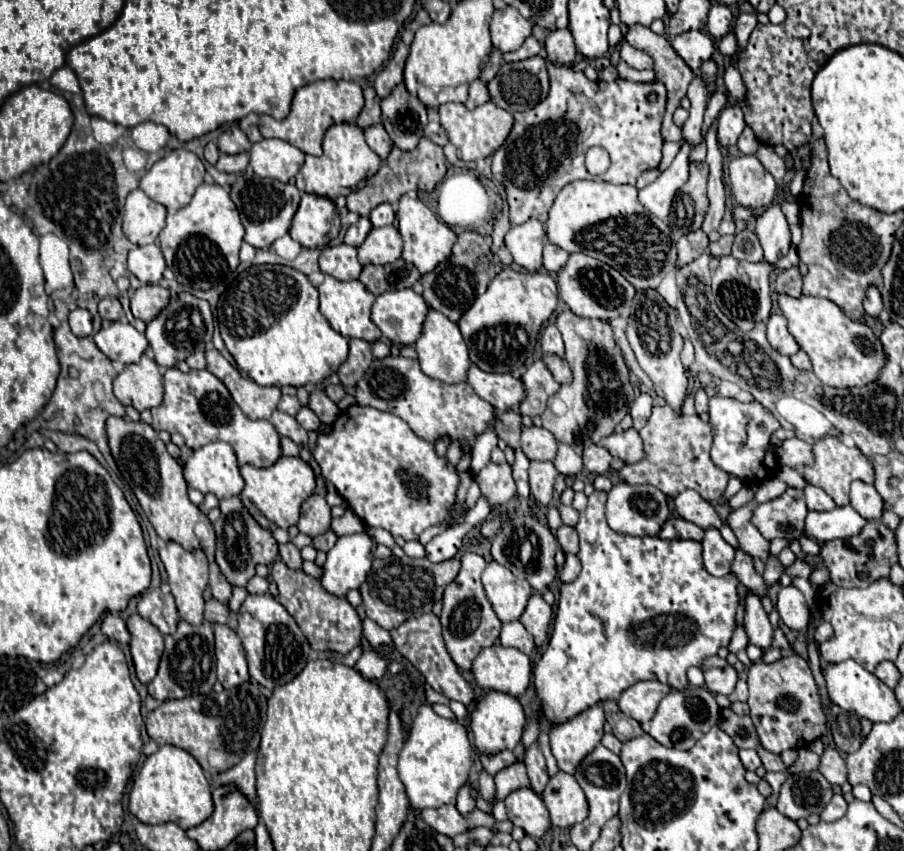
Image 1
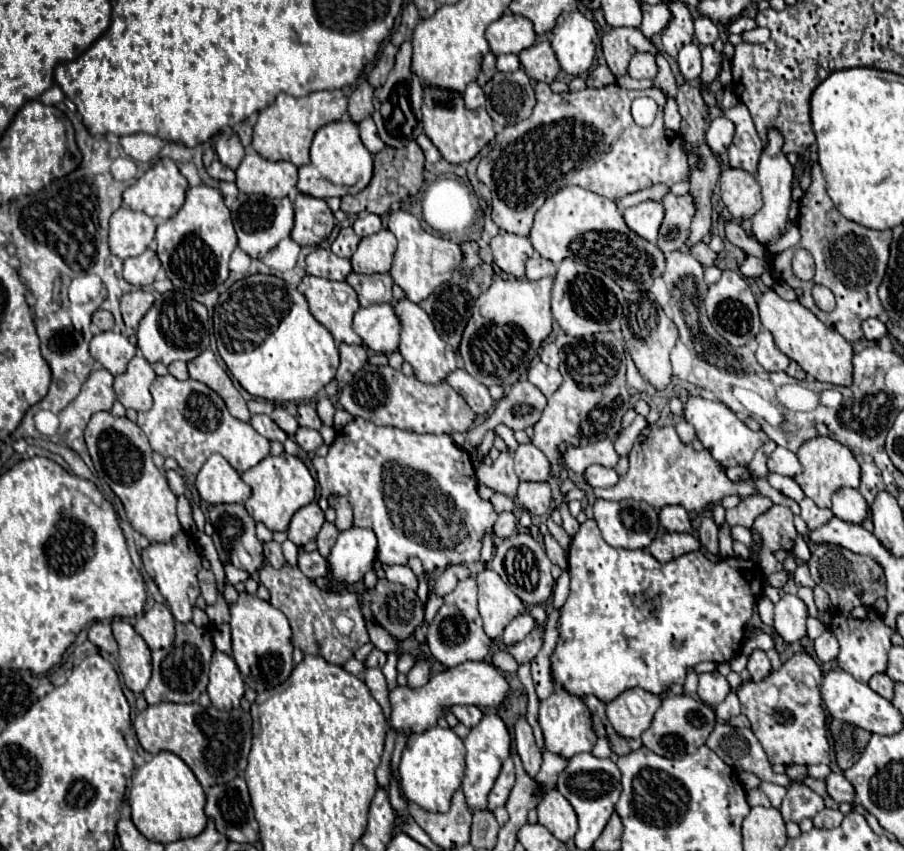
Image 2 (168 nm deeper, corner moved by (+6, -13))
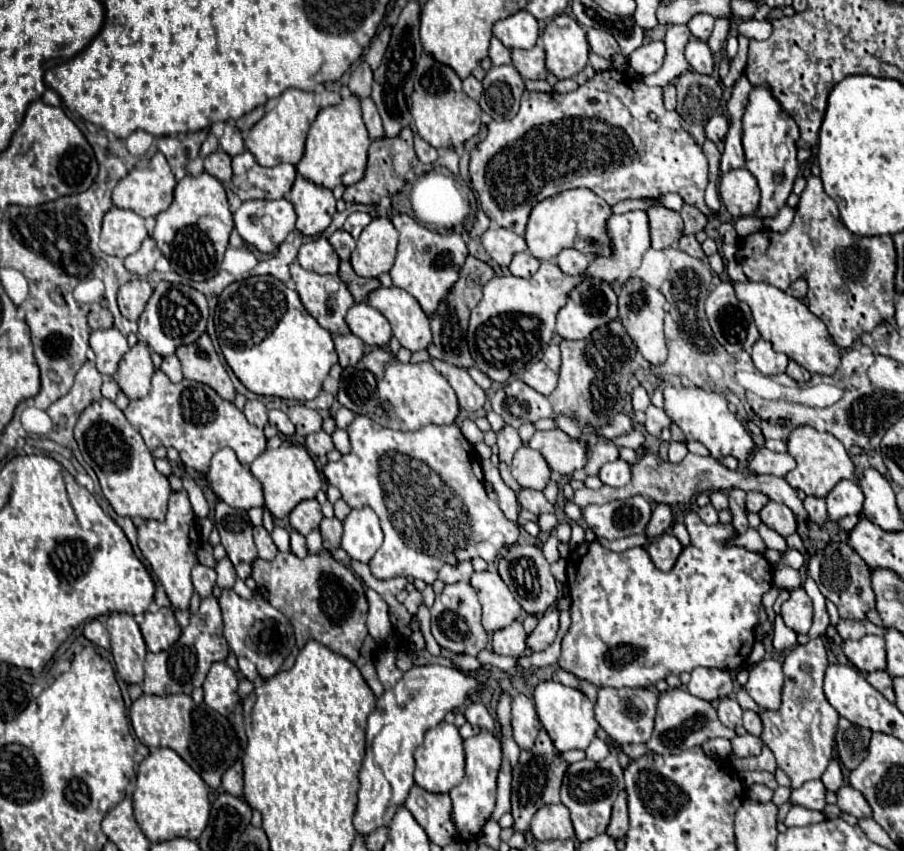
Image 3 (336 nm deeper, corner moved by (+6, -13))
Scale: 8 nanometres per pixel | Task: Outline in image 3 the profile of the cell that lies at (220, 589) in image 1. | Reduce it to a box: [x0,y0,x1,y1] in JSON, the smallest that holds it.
[192,565,216,597]

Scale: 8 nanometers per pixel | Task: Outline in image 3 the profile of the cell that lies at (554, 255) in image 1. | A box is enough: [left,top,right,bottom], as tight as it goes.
[508,253,540,277]

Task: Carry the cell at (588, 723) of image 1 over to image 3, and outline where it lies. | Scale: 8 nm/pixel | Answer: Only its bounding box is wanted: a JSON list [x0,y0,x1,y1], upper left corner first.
[534,679,598,753]

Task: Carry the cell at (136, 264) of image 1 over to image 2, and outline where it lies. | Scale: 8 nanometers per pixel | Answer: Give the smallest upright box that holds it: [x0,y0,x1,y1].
[124,249,160,287]

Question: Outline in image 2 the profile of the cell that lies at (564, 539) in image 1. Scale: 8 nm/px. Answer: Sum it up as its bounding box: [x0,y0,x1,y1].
[544,535,568,569]

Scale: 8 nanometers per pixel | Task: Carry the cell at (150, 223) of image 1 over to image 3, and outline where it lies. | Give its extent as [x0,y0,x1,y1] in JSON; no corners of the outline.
[100,207,148,259]

